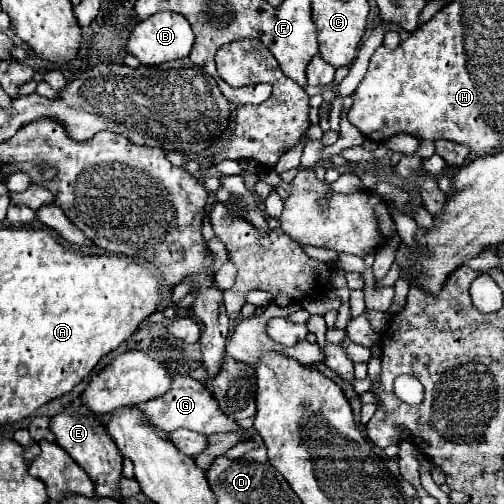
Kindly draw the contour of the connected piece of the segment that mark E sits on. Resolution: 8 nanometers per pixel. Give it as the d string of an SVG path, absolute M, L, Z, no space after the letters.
M67 406L61 414L57 414L51 420L51 432L57 438L57 444L87 472L87 476L95 484L95 496L103 498L115 498L117 502L123 502L119 492L119 480L123 478L123 456L117 450L113 438L103 430L97 422L97 418L85 408L85 406Z

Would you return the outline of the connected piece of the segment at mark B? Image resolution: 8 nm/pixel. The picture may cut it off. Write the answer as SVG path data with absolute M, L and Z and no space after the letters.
M159 12L153 18L147 18L133 28L125 50L127 50L127 54L135 56L141 64L157 66L167 60L177 60L177 58L189 56L191 46L193 46L193 32L191 32L189 22L185 18L181 18L181 14Z

